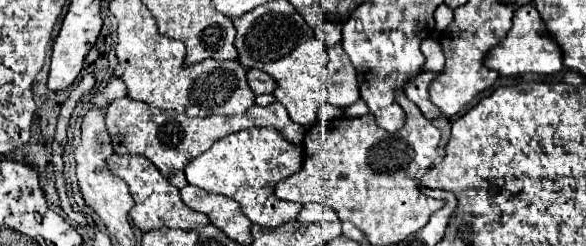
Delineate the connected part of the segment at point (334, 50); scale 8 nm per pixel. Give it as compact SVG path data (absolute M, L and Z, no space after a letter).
M342 45L328 47L330 63L328 63L328 93L330 93L330 103L336 107L348 107L352 105L358 97L358 79L356 71L346 59L346 53L342 51Z

